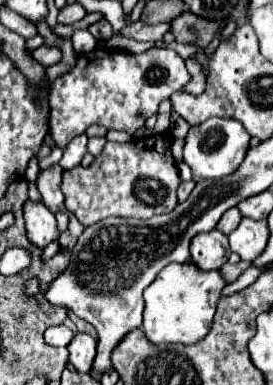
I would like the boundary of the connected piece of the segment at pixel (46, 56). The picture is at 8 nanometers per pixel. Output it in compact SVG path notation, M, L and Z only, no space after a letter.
M42 45L42 47L34 49L32 57L34 57L40 65L50 67L50 65L54 65L54 63L58 63L58 61L62 59L62 51L60 51L58 47L48 47L48 45Z

